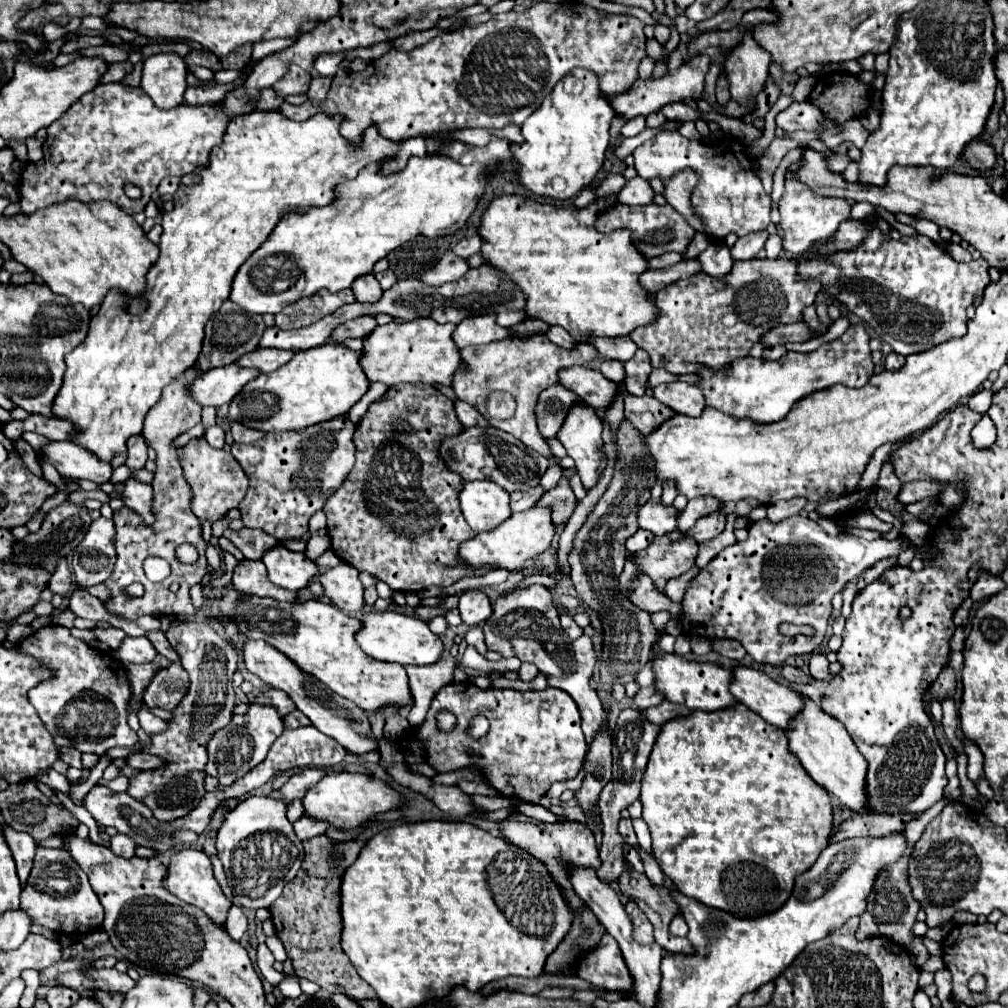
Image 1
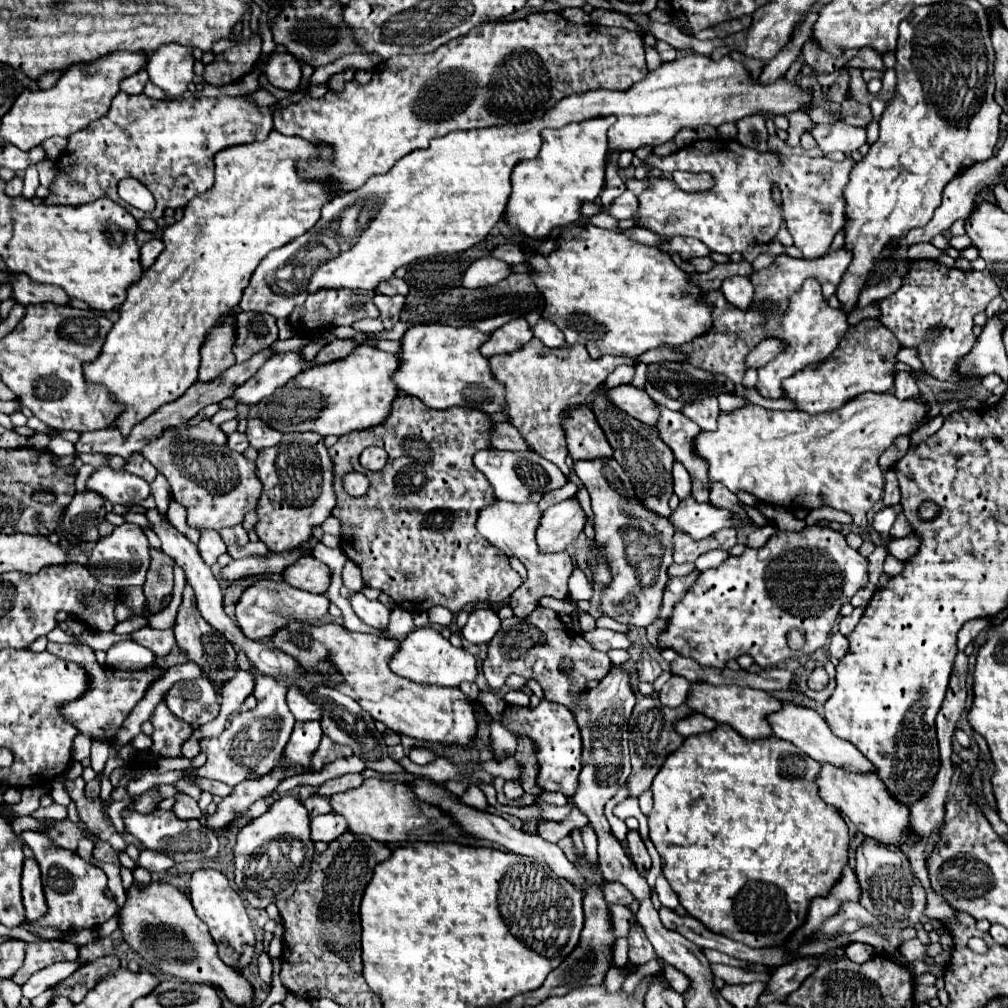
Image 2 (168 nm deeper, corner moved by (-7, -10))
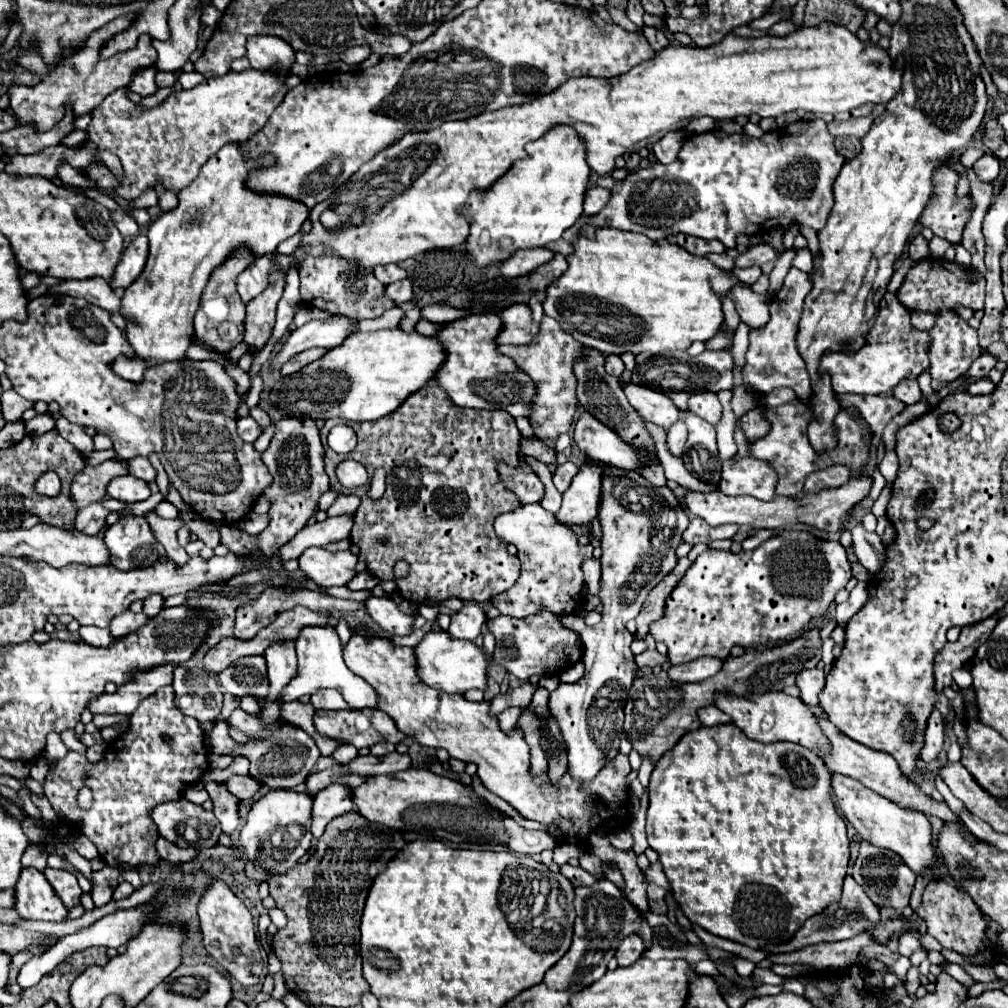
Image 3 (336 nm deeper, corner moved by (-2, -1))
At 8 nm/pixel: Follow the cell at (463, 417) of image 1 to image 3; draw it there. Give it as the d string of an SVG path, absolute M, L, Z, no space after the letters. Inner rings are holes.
M520 438L520 454L532 456L544 464L556 464L556 452L546 442L540 442L538 438Z

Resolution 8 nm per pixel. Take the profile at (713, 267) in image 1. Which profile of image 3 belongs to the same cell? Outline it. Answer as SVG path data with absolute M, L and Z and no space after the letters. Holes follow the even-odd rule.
M738 282L730 290L730 300L736 304L736 310L740 314L740 320L746 322L750 328L760 328L768 322L768 296L756 294L750 286Z

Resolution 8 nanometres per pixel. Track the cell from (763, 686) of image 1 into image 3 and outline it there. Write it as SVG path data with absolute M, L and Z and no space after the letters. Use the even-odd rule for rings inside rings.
M818 716L818 726L820 730L826 734L826 738L830 740L830 750L828 752L818 752L818 756L822 758L822 762L828 766L830 772L840 772L840 774L846 774L850 778L856 778L860 780L864 786L872 788L874 792L878 792L880 796L886 796L894 802L898 802L900 806L910 806L910 808L916 808L920 812L926 812L926 814L934 814L938 816L942 822L960 822L958 816L946 806L946 802L938 804L934 802L930 796L922 794L908 778L902 776L896 760L884 752L878 752L878 750L872 750L868 746L862 746L858 742L854 742L852 738L848 738L846 734L842 734L830 720Z

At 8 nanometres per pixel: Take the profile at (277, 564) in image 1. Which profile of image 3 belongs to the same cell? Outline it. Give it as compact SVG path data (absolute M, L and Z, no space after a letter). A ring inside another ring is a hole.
M308 548L298 558L300 570L312 580L318 588L346 586L354 578L354 566L358 558L346 552L328 552L326 548Z

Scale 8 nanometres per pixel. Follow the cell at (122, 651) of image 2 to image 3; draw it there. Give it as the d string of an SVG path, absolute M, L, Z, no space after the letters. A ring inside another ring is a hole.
M82 626L78 630L80 638L90 644L90 646L98 646L98 648L108 648L112 646L112 642L116 642L116 638L112 638L112 634L104 628L96 628L96 626Z

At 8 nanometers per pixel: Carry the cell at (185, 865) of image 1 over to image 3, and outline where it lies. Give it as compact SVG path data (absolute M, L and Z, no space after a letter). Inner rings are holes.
M212 878L210 884L204 888L204 894L198 902L198 918L200 930L204 936L204 948L208 954L230 972L244 986L254 986L260 982L262 976L262 956L256 942L256 928L252 922L250 910L244 902L218 878Z

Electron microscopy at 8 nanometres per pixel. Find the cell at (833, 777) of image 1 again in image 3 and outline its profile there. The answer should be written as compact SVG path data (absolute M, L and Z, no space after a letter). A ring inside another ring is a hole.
M832 774L832 788L842 814L864 840L894 850L916 874L920 874L924 868L932 868L932 862L936 858L934 850L930 848L932 826L924 814L920 814L918 810L904 810L904 806L896 806L896 802L888 802L888 798L872 794L872 790L860 786L860 782L842 774Z

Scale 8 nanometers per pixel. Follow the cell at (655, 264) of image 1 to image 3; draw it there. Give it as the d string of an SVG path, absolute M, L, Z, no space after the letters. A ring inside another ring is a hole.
M708 254L706 256L712 264L716 264L716 266L720 266L722 270L732 270L734 268L734 258L730 258L728 254Z

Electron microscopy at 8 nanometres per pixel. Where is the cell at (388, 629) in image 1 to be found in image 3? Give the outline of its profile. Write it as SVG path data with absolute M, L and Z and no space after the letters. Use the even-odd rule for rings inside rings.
M430 630L430 634L426 634L420 640L420 644L416 644L412 650L416 656L416 674L424 684L444 690L444 692L466 692L470 688L484 690L488 656L474 642L456 640L444 630L440 630L440 632Z

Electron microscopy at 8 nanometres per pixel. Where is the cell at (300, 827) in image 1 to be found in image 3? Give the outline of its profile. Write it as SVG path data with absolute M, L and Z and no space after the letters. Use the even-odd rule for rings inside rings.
M332 784L324 790L320 790L314 796L314 808L312 808L312 834L314 838L320 838L326 830L326 826L346 814L352 812L354 804L350 800L350 788L342 784Z

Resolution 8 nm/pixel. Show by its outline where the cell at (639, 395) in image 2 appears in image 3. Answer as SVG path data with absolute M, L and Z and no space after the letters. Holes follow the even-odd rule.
M626 382L622 386L628 402L644 420L654 422L664 430L668 430L678 420L678 408L666 394L632 382Z

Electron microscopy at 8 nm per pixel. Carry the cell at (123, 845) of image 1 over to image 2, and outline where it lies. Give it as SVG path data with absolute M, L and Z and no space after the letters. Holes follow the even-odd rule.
M149 849L139 855L139 863L141 863L141 867L145 867L149 871L155 871L155 873L167 871L167 869L171 869L175 865L175 861L171 857L163 855L159 851L149 851Z

